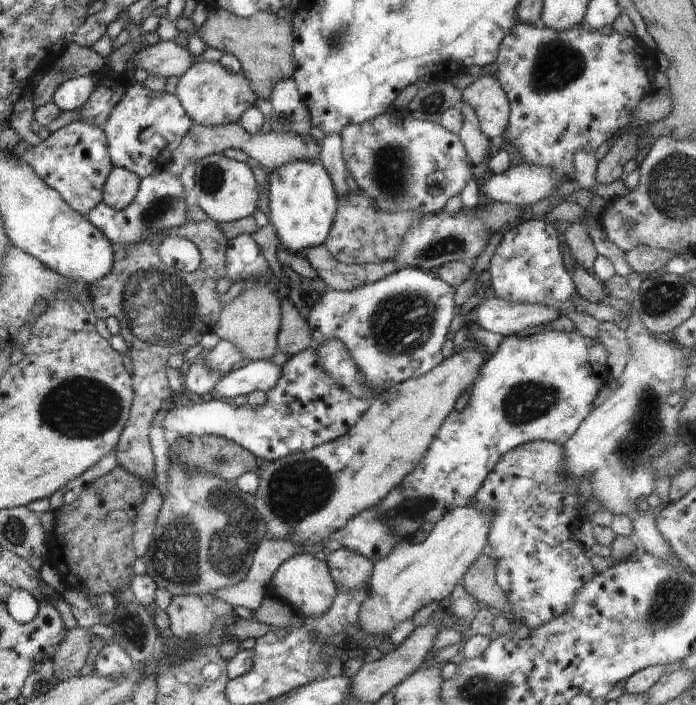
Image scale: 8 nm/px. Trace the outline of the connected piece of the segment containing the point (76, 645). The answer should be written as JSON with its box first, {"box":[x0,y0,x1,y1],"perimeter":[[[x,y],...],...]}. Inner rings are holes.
{"box":[52,627,92,682],"perimeter":[[[81,627],[68,632],[66,640],[60,642],[58,650],[52,654],[55,682],[68,680],[80,674],[92,646],[90,630]]]}

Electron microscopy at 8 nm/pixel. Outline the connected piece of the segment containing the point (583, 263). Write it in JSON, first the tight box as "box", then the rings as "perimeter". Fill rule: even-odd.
{"box":[565,223,598,273],"perimeter":[[[574,223],[565,231],[566,244],[576,264],[584,268],[588,273],[593,273],[593,264],[598,254],[594,248],[592,238],[588,236],[588,229],[585,223]]]}

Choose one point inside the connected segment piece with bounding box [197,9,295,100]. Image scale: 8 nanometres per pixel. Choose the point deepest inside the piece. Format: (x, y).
(263, 43)

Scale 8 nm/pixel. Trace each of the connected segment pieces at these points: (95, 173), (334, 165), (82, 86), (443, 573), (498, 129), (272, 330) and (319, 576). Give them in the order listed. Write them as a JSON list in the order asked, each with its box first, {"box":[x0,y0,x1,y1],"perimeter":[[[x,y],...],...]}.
[{"box":[28,119,113,216],"perimeter":[[[88,119],[66,124],[38,146],[29,149],[28,164],[32,171],[81,216],[87,215],[103,202],[105,182],[113,165],[109,158],[103,128],[93,126]]]},{"box":[318,133,349,200],"perimeter":[[[329,133],[319,146],[321,152],[318,160],[328,172],[338,195],[338,200],[341,200],[349,192],[349,189],[346,181],[348,170],[342,155],[342,142],[339,134]]]},{"box":[53,76,94,111],"perimeter":[[[93,76],[72,77],[56,90],[53,104],[60,111],[80,110],[92,95],[94,88]]]},{"box":[359,505,492,636],"perimeter":[[[473,505],[456,508],[444,513],[424,542],[411,544],[409,538],[402,538],[385,558],[374,561],[368,583],[369,598],[359,613],[360,629],[374,636],[389,636],[400,622],[410,619],[421,607],[432,602],[444,605],[489,542],[492,518],[490,511]]]},{"box":[461,75,511,142],"perimeter":[[[482,75],[461,92],[479,121],[480,131],[493,142],[503,139],[511,114],[509,101],[495,76]]]},{"box":[214,282,281,361],"perimeter":[[[254,282],[252,288],[242,290],[241,295],[234,298],[221,310],[221,316],[215,325],[214,332],[221,340],[230,342],[234,347],[244,350],[247,361],[271,360],[277,351],[277,334],[281,326],[281,302],[267,286]]]},{"box":[269,554,338,617],"perimeter":[[[298,554],[293,558],[288,558],[278,568],[269,584],[276,590],[276,594],[282,601],[286,600],[294,612],[300,612],[300,615],[304,617],[324,615],[332,605],[338,590],[326,562],[308,554]]]}]

